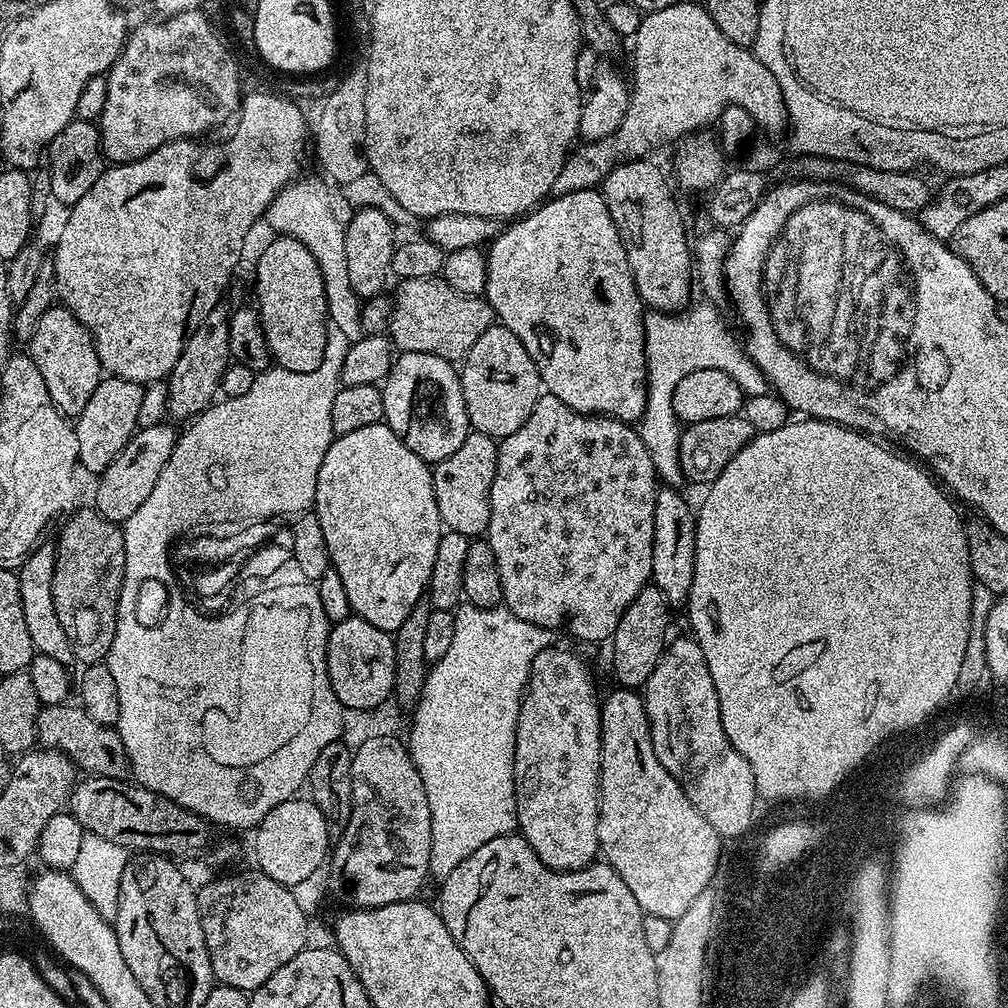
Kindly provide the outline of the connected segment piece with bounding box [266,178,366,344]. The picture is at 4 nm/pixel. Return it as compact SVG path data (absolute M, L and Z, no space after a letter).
M297 178L276 193L268 207L266 221L273 228L273 233L302 242L302 246L314 254L314 262L318 262L318 270L322 270L322 286L326 286L328 323L338 326L338 330L346 334L349 344L353 344L366 333L362 330L360 318L362 300L354 294L354 286L350 286L350 270L346 267L345 225L336 221L336 208L332 205L333 189L323 179L304 179Z

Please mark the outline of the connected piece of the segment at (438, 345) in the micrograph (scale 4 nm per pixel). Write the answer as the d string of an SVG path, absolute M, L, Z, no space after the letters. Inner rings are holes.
M440 276L410 278L395 286L396 296L391 297L392 316L386 332L400 352L434 354L443 360L460 362L470 346L494 323L492 308L483 296L458 294Z

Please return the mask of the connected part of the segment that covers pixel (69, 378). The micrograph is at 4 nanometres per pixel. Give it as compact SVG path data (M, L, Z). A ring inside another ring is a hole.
M53 306L46 310L46 314L42 314L42 318L38 318L38 326L32 339L27 341L26 348L34 366L38 366L38 371L42 373L46 390L50 390L53 406L63 412L65 417L79 416L102 379L96 347L86 326L78 322L78 318L74 318L68 308Z

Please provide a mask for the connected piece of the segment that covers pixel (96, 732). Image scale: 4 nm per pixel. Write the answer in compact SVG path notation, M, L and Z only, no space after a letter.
M71 703L46 704L41 707L36 723L36 738L41 749L61 752L70 758L81 773L88 776L105 776L115 780L128 780L130 769L128 755L122 746L122 738L115 727L94 722L90 714Z

